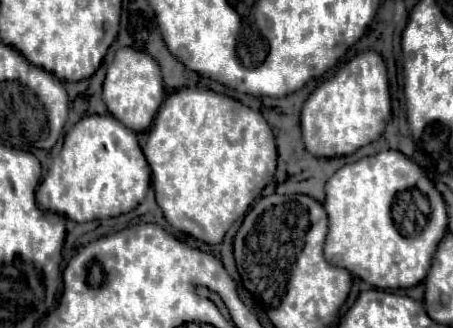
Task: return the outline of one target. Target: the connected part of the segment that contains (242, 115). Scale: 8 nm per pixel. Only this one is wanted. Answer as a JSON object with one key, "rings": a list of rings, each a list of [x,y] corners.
{"rings":[[[182,88],[164,100],[148,130],[144,156],[152,168],[156,202],[162,208],[166,222],[206,244],[222,242],[224,230],[246,214],[254,198],[260,196],[276,172],[276,142],[264,116],[234,98],[200,88]]]}

